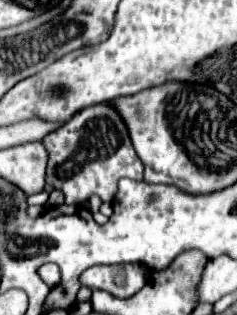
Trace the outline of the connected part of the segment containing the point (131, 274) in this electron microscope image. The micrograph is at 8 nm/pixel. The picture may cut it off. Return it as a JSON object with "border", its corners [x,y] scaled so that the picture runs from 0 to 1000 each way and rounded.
{"border":[[[591,835],[388,844],[338,876],[346,908],[371,908],[380,921],[447,921],[498,946],[574,933],[624,889],[629,854]]]}

